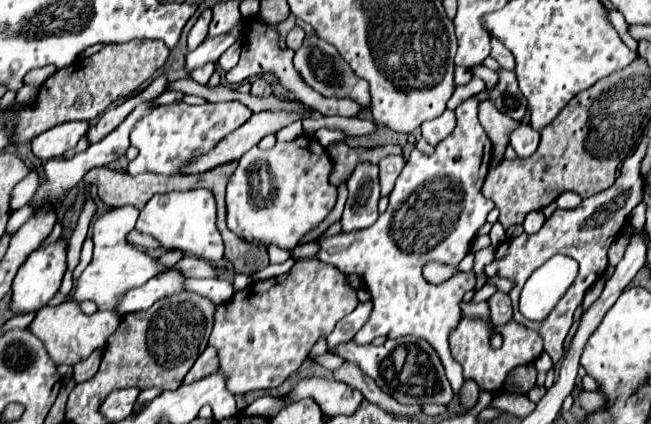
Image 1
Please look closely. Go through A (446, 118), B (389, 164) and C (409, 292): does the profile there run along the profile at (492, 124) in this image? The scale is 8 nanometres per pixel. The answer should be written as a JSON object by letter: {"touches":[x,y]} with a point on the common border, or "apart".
{"A":"apart","B":"apart","C":{"touches":[485,130]}}

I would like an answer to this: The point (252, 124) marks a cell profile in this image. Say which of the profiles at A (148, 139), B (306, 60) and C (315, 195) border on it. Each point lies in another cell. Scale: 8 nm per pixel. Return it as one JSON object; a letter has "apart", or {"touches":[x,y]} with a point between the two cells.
{"A":{"touches":[217,143]},"B":"apart","C":{"touches":[246,151]}}

